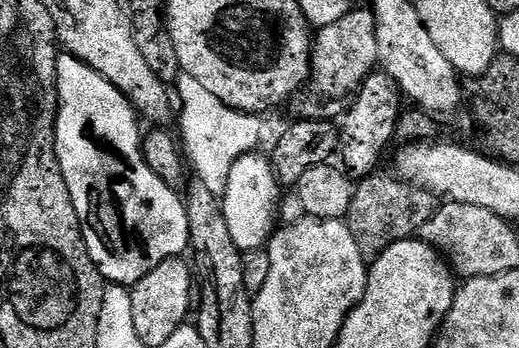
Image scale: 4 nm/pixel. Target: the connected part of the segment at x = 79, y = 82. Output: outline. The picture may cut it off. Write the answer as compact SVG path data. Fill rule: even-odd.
M67 53L56 56L56 98L56 156L78 213L88 256L96 262L105 280L112 285L131 285L146 277L146 273L162 261L183 256L183 251L189 250L190 240L184 199L176 196L179 195L177 188L168 187L166 181L146 165L139 138L132 139L128 131L108 131L104 135L104 123L137 122L132 102L114 89L106 77Z

